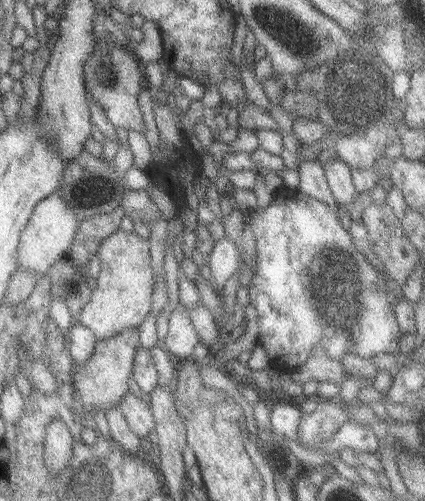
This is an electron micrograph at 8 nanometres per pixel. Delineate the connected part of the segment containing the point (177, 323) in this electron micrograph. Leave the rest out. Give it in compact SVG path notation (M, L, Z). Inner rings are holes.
M180 304L171 311L168 317L168 329L166 336L161 339L165 341L163 344L163 351L169 352L170 356L172 356L176 363L189 359L195 344L198 343L194 326L188 319L188 314L186 312L187 309Z

